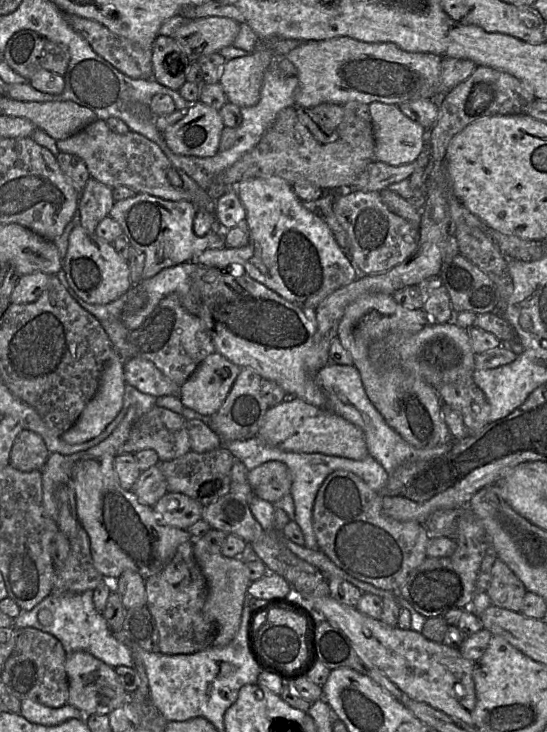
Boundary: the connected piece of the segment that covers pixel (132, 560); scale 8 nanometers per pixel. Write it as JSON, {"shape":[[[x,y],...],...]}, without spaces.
{"shape":[[[130,406],[122,421],[102,442],[70,455],[50,453],[40,470],[45,513],[57,522],[57,487],[65,484],[74,490],[77,517],[89,536],[93,565],[109,581],[116,580],[126,570],[138,573],[145,580],[163,570],[179,545],[193,541],[188,530],[163,525],[153,507],[141,504],[133,491],[120,486],[113,466],[114,459],[141,415],[140,409]]]}

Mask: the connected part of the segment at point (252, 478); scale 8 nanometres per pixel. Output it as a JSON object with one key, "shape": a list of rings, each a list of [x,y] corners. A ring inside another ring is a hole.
{"shape":[[[269,461],[248,471],[247,482],[255,497],[275,503],[290,494],[292,479],[284,463]]]}

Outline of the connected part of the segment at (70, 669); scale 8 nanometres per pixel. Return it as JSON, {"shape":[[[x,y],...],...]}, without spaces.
{"shape":[[[85,651],[68,653],[65,661],[69,697],[67,704],[84,715],[109,715],[129,700],[129,694],[118,680],[115,669]]]}

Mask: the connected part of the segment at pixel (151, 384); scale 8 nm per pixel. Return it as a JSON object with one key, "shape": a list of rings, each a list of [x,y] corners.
{"shape":[[[133,357],[124,364],[124,379],[140,392],[155,397],[179,396],[180,386],[166,377],[151,361]]]}

